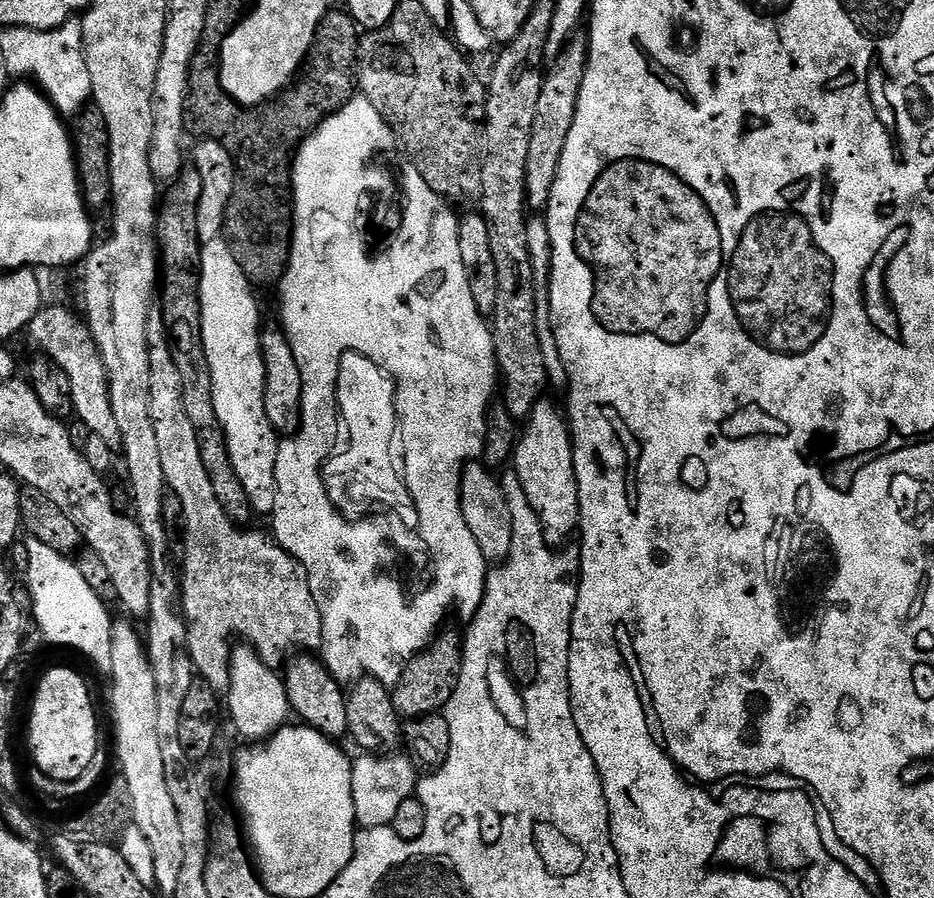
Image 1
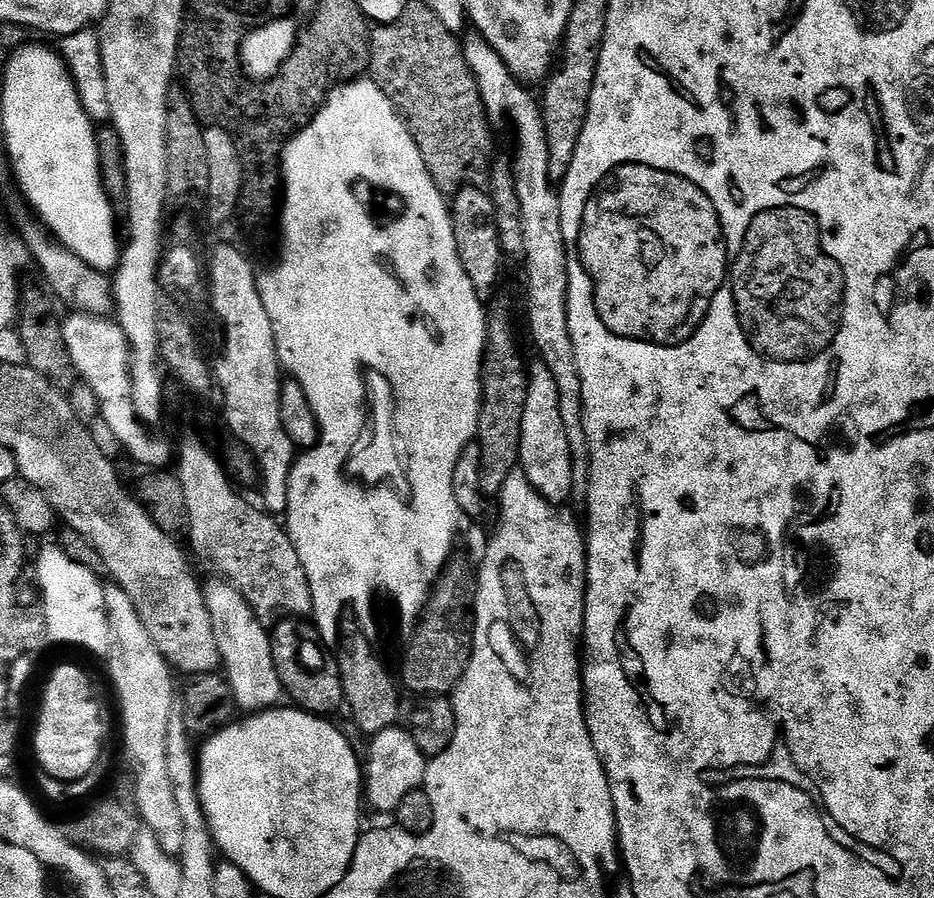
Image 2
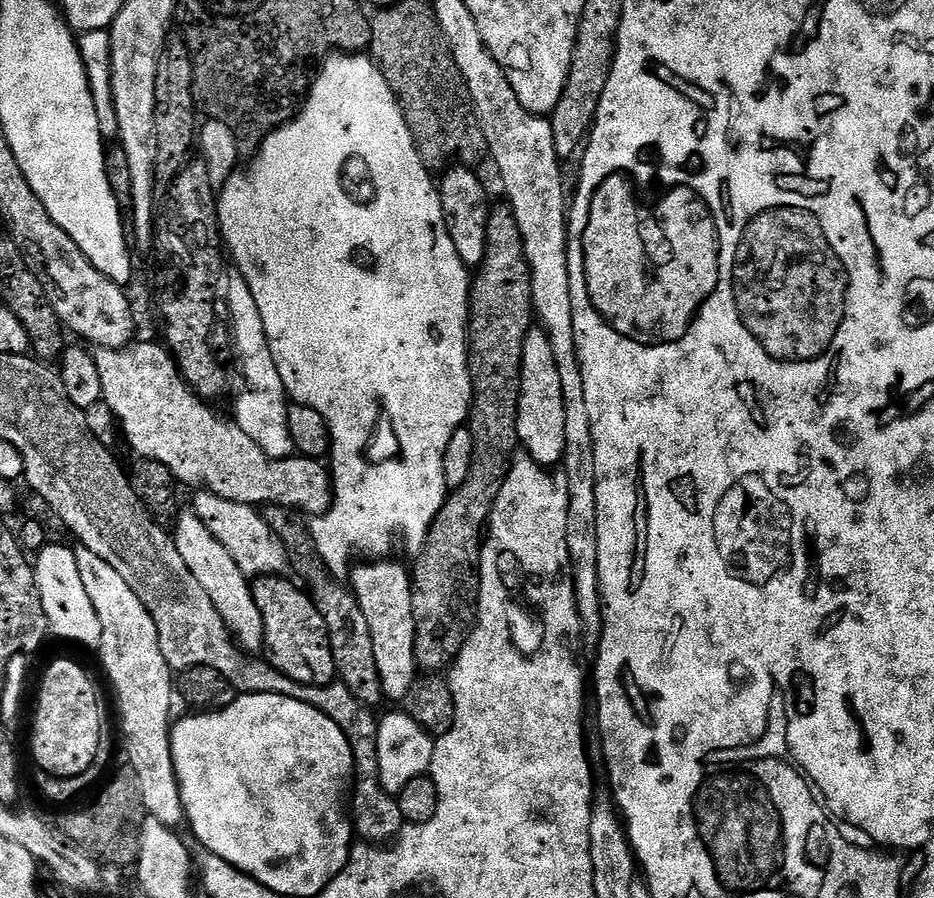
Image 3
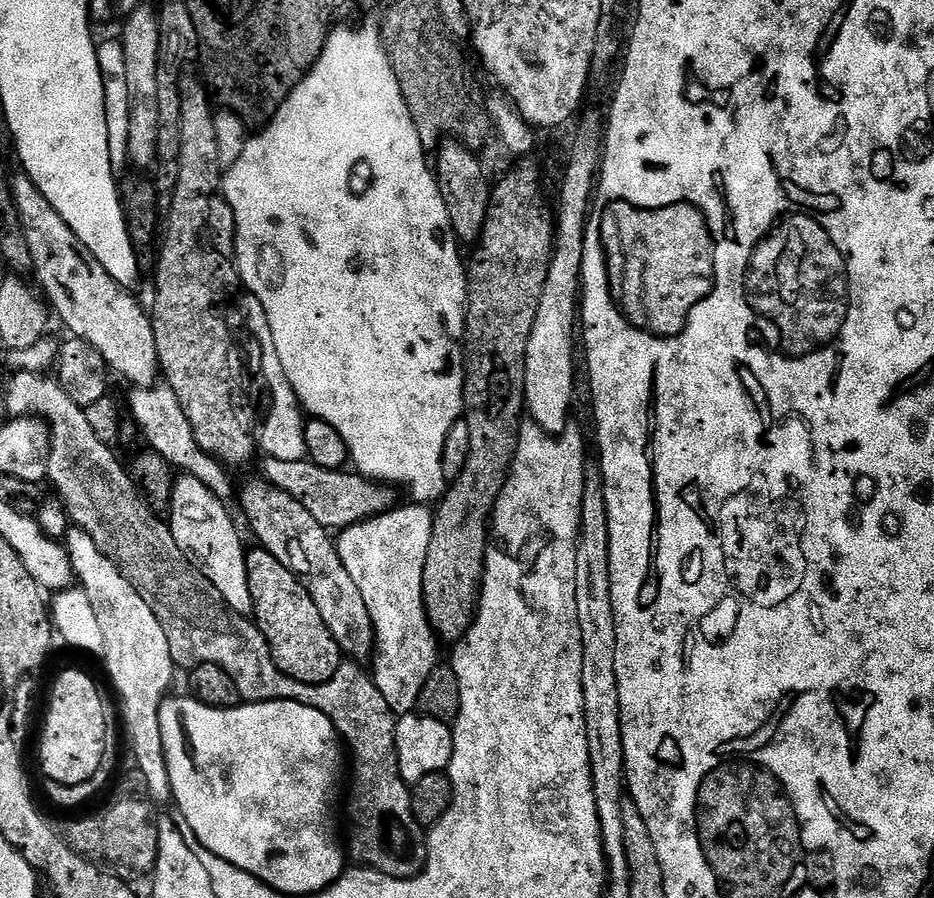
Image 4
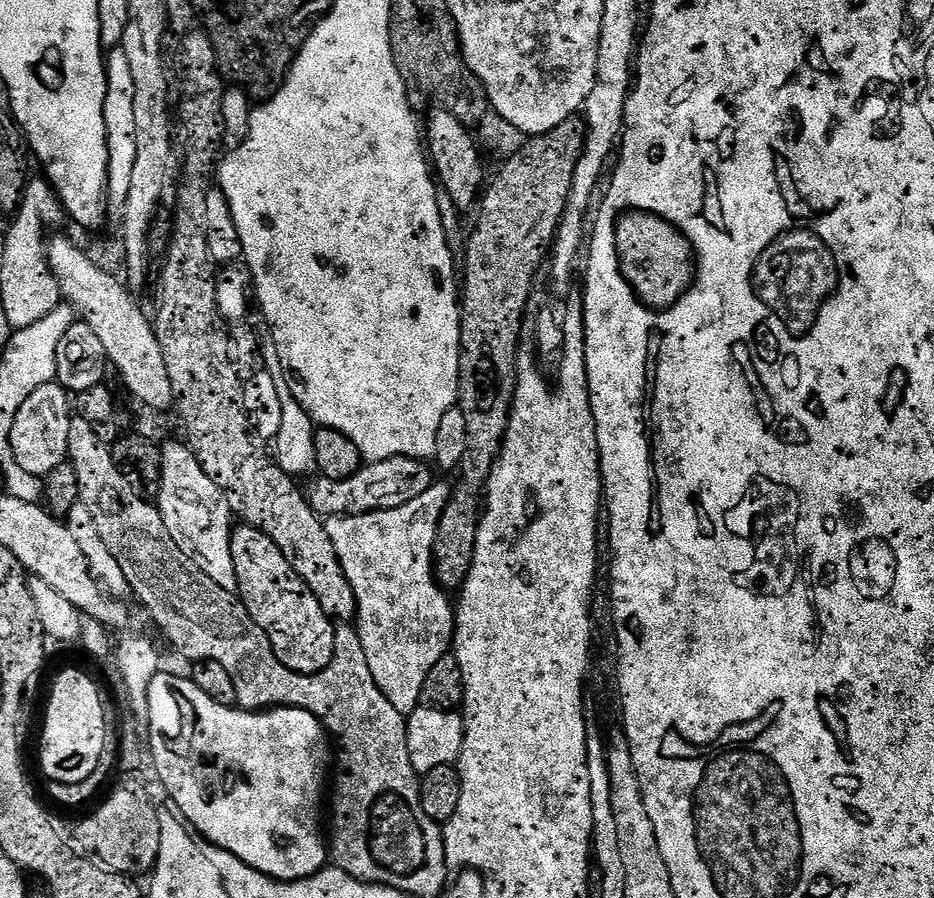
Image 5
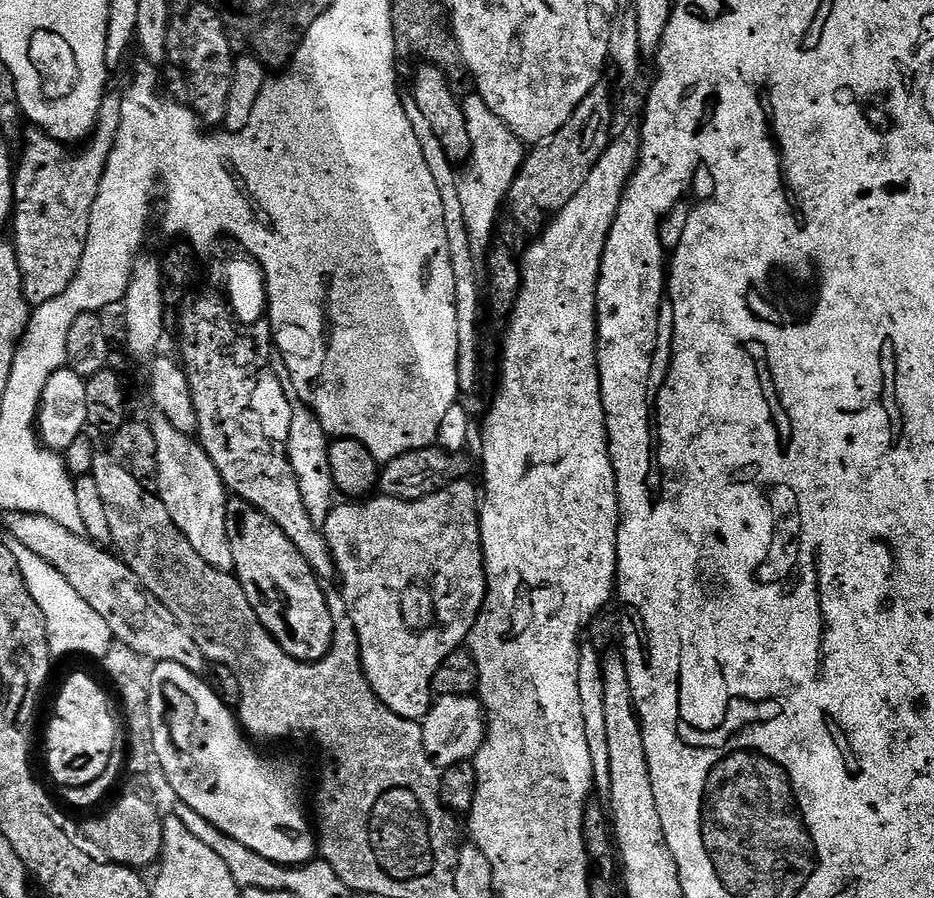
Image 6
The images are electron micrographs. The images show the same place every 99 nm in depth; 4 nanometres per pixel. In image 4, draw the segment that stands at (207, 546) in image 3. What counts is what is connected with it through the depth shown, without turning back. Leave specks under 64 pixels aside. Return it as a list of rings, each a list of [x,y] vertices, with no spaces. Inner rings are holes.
[[[187,474],[175,477],[172,485],[172,503],[166,516],[178,542],[180,551],[200,569],[200,573],[222,594],[222,598],[238,614],[253,615],[250,584],[246,574],[246,547],[240,541],[240,532],[232,525],[232,516],[223,499],[212,493],[198,478]]]

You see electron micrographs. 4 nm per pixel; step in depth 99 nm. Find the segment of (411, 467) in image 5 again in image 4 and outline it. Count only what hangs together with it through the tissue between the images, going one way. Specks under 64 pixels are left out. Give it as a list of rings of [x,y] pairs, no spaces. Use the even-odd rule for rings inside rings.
[[[268,458],[263,462],[263,479],[286,490],[286,494],[298,498],[298,502],[302,502],[302,506],[306,506],[306,510],[314,514],[314,522],[329,530],[343,530],[352,524],[368,520],[371,516],[381,516],[397,503],[396,496],[392,493],[395,491],[389,485],[370,480],[352,470],[326,470],[307,458],[294,462]]]

